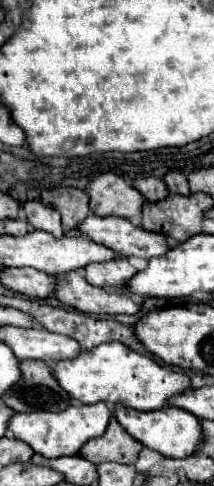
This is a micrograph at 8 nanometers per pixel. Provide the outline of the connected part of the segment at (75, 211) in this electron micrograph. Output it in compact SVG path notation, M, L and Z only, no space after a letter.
M56 187L40 193L40 201L44 205L56 207L62 215L62 223L68 229L76 229L78 221L90 213L88 209L88 193L74 187Z

